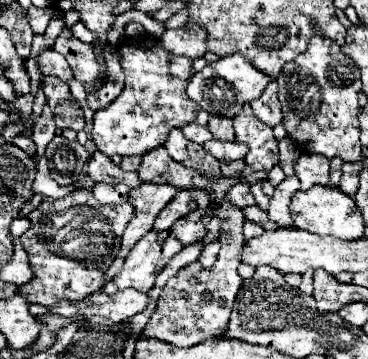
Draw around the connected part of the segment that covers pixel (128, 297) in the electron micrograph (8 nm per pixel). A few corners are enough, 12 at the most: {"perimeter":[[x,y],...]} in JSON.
{"perimeter":[[134,288],[98,292],[80,304],[44,308],[58,316],[106,316],[114,322],[142,312],[150,298]]}

